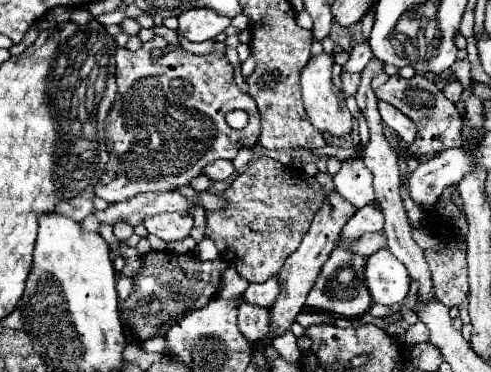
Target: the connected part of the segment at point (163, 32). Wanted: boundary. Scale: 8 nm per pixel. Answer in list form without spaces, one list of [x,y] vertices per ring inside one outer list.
[[[155,26],[153,30],[169,42],[169,44],[167,44],[167,50],[179,48],[179,32],[177,32],[177,30],[169,30],[169,28],[165,28],[165,26]]]

